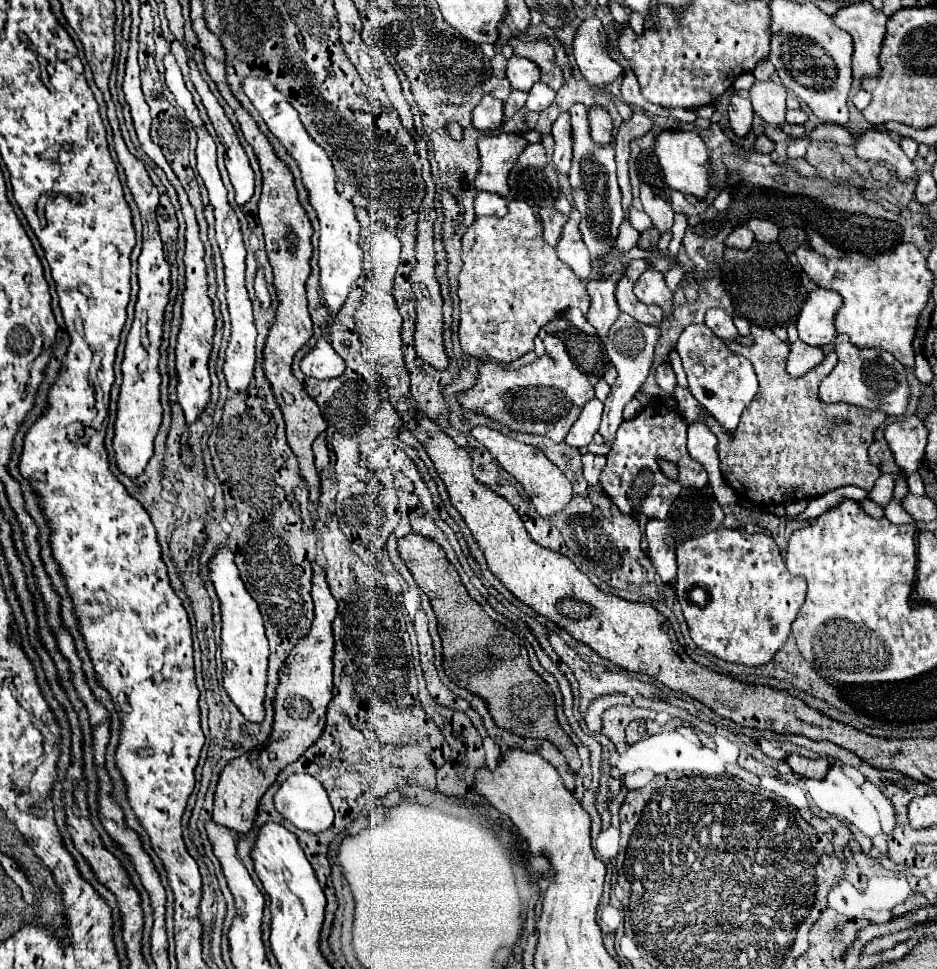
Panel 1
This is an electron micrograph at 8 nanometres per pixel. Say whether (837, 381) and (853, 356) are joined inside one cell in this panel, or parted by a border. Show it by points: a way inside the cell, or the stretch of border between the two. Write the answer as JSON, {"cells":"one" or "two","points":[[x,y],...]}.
{"cells":"one","points":[[846,372]]}

